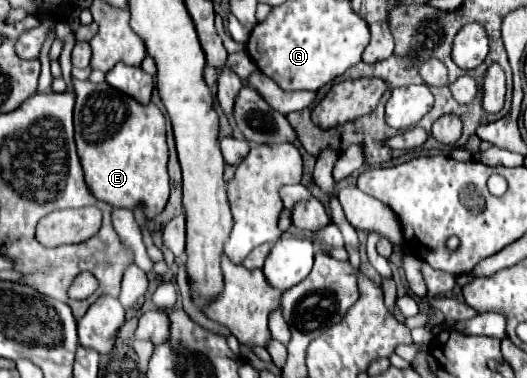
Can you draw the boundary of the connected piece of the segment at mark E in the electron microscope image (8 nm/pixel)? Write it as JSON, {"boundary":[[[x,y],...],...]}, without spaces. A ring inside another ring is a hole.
{"boundary":[[[72,77],[76,107],[74,107],[74,129],[76,129],[76,147],[80,165],[84,169],[84,179],[90,193],[114,207],[142,207],[146,219],[154,219],[164,211],[170,197],[170,179],[166,171],[168,163],[168,145],[166,145],[166,119],[162,111],[154,105],[140,105],[132,97],[116,91],[108,83],[88,83]]]}

